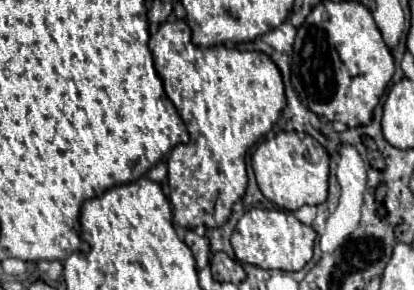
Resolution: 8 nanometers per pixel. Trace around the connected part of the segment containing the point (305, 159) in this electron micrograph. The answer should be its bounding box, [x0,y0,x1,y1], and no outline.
[252,132,330,210]

